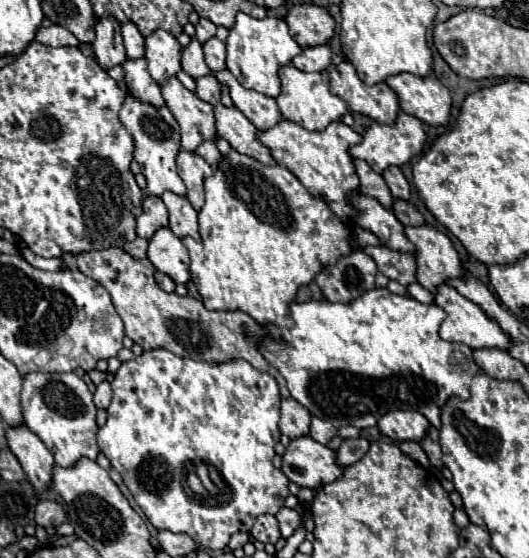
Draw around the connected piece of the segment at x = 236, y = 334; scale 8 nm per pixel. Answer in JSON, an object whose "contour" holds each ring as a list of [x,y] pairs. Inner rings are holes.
{"contour":[[[108,247],[88,253],[64,253],[62,271],[66,269],[82,271],[84,275],[98,281],[110,293],[112,303],[124,321],[126,335],[134,343],[142,345],[144,351],[166,349],[174,355],[198,361],[246,359],[256,369],[274,375],[280,385],[280,395],[290,397],[286,381],[282,381],[282,375],[264,361],[256,347],[254,337],[262,335],[264,329],[250,315],[242,311],[208,311],[202,305],[202,301],[194,297],[180,297],[176,293],[162,291],[154,281],[154,265],[148,259],[134,259],[122,247]],[[244,329],[248,331],[248,335],[244,335]]]}

